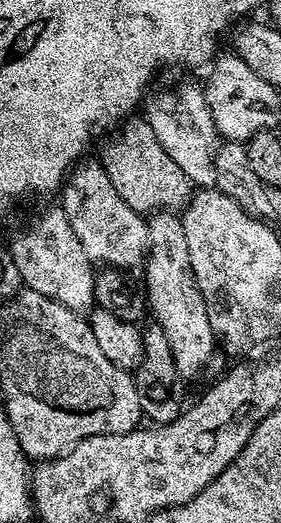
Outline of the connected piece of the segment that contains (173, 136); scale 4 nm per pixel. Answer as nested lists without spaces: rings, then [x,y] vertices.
[[[183,84],[168,92],[159,92],[151,100],[145,118],[153,126],[157,140],[165,146],[165,154],[181,166],[192,185],[199,188],[214,187],[216,182],[215,152],[219,149],[221,137],[214,126],[213,114],[206,102],[202,87],[194,88]]]

